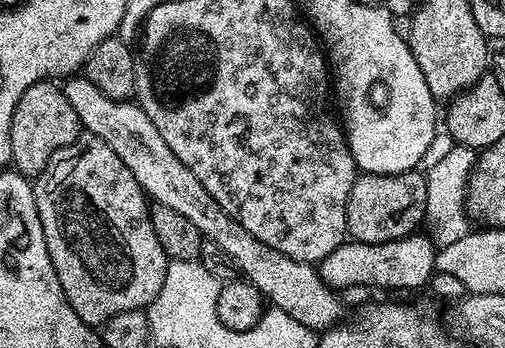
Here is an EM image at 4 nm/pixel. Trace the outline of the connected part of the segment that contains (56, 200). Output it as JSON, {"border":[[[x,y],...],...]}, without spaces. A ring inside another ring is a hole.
{"border":[[[80,134],[68,146],[56,150],[56,154],[52,154],[48,166],[44,166],[44,170],[33,181],[33,185],[36,210],[40,214],[40,226],[44,230],[44,242],[48,246],[48,258],[52,258],[52,266],[56,270],[56,278],[64,290],[64,298],[68,298],[68,306],[72,306],[72,310],[76,310],[80,319],[85,324],[101,326],[108,318],[112,318],[116,314],[124,314],[124,310],[149,308],[150,303],[156,298],[156,294],[160,294],[160,286],[164,286],[168,257],[160,246],[160,238],[156,238],[156,230],[152,230],[151,205],[148,203],[146,193],[143,192],[140,182],[136,182],[136,178],[132,178],[132,170],[128,170],[128,166],[124,166],[124,162],[120,162],[120,158],[116,158],[112,146],[108,146],[108,142],[100,142],[100,138],[95,136]]]}

